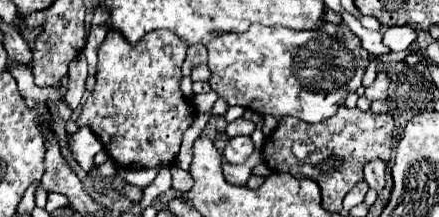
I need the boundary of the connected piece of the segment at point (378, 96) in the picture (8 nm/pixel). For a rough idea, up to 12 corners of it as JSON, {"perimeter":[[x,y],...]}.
{"perimeter":[[377,74],[375,82],[367,86],[365,96],[373,100],[387,98],[389,78]]}

